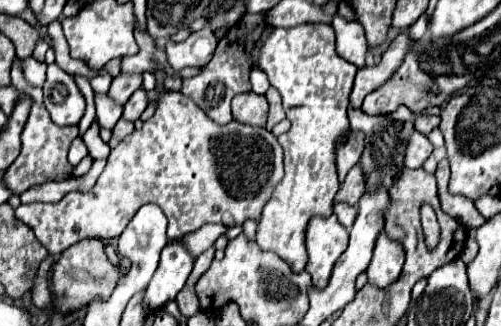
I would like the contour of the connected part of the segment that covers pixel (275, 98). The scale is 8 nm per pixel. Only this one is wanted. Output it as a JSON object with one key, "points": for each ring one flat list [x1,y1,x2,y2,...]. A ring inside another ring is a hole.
{"points":[[269,88,267,90,267,100,269,100,269,120,267,120,267,130,273,130,275,124,281,122,285,118,285,112,283,112,283,106,281,106,281,96,275,88]]}

